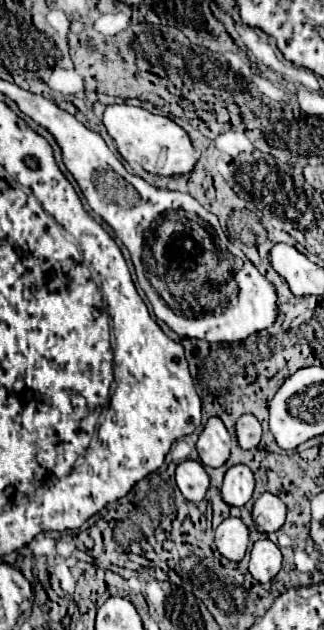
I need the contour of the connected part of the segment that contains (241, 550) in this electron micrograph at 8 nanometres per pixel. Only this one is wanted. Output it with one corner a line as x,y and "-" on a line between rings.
225,518
215,530
215,546
227,560
241,560
249,544
249,530
241,518

